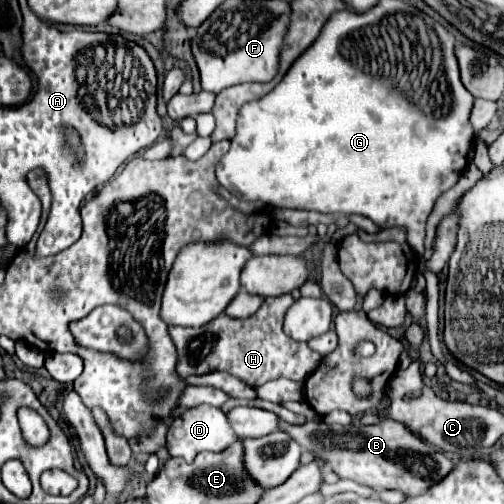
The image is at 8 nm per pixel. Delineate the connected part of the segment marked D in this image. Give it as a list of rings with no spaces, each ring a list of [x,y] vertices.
[[[192,407],[184,415],[176,417],[172,427],[168,429],[168,453],[172,457],[180,457],[190,463],[202,451],[224,451],[230,447],[238,435],[234,433],[226,413],[218,407]]]

